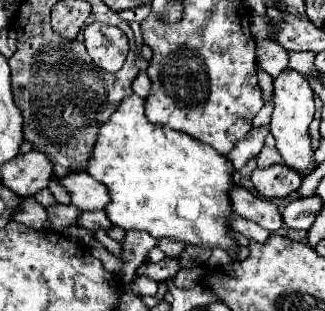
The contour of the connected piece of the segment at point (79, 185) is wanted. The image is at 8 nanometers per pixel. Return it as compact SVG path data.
M70 173L66 179L60 179L60 183L68 189L72 205L82 211L98 211L110 203L108 189L88 173Z

